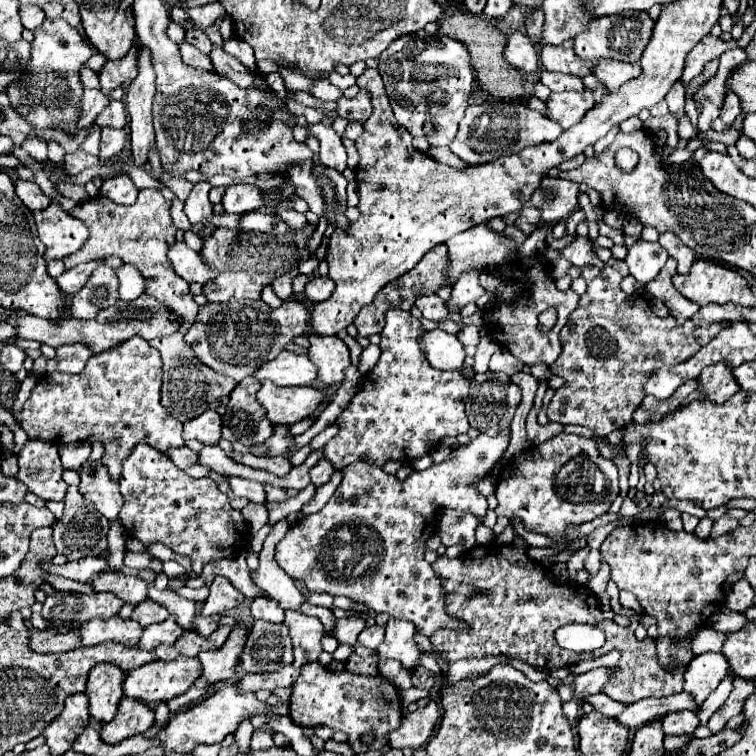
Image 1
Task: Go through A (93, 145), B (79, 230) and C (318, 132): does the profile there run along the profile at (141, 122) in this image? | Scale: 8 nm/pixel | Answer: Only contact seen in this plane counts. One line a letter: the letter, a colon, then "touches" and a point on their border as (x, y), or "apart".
A: apart
B: apart
C: apart

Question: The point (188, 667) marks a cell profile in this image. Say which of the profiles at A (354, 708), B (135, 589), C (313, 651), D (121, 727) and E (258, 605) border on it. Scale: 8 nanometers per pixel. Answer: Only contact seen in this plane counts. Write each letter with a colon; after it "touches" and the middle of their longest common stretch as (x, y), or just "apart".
A: apart
B: apart
C: apart
D: touches (135, 699)
E: apart

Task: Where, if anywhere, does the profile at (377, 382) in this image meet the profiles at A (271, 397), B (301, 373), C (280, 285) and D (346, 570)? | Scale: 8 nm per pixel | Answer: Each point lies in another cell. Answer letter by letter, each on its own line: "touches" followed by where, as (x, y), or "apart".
A: apart
B: apart
C: apart
D: touches (365, 461)

